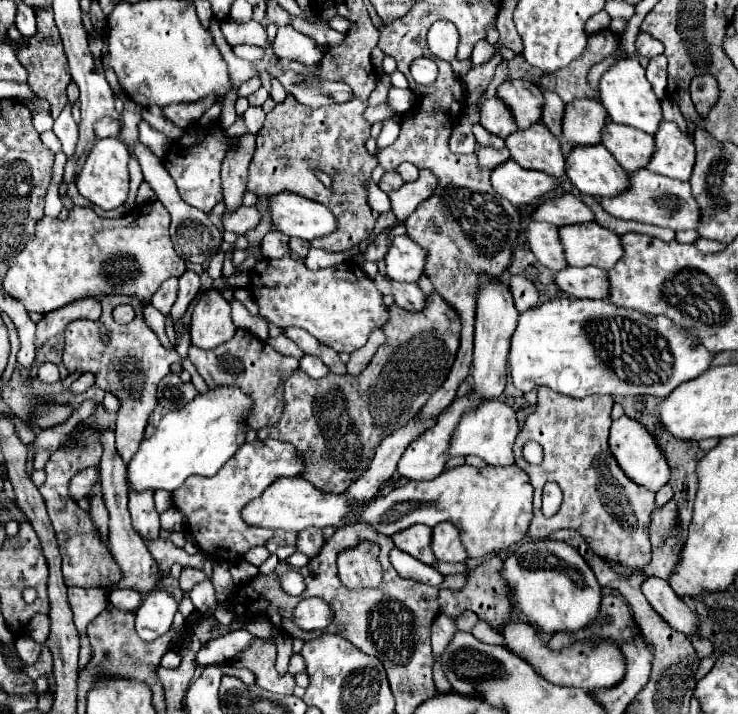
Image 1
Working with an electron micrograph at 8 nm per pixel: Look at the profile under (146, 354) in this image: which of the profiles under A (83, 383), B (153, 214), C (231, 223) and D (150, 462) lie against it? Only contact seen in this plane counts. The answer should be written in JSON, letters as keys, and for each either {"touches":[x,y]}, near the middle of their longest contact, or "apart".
{"A":{"touches":[91,373]},"B":{"touches":[126,294]},"C":"apart","D":{"touches":[135,452]}}

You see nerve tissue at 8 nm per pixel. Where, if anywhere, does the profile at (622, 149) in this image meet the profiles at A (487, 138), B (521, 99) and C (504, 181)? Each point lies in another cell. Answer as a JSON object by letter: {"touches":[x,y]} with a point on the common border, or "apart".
{"A":"apart","B":"apart","C":"apart"}

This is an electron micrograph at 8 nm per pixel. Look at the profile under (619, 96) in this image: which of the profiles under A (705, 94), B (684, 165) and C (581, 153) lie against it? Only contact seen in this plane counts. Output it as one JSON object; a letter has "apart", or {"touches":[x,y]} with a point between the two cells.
{"A":"apart","B":{"touches":[658,126]},"C":"apart"}

